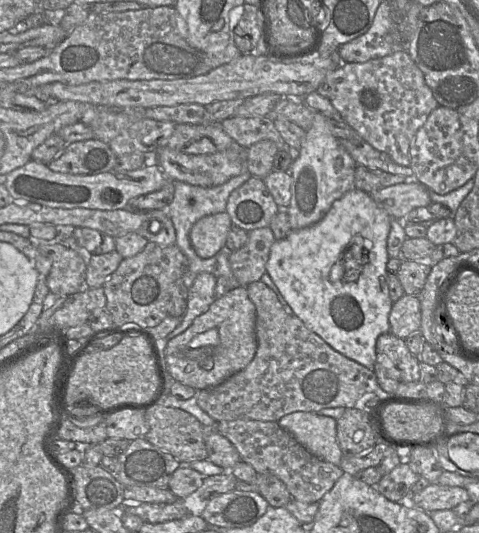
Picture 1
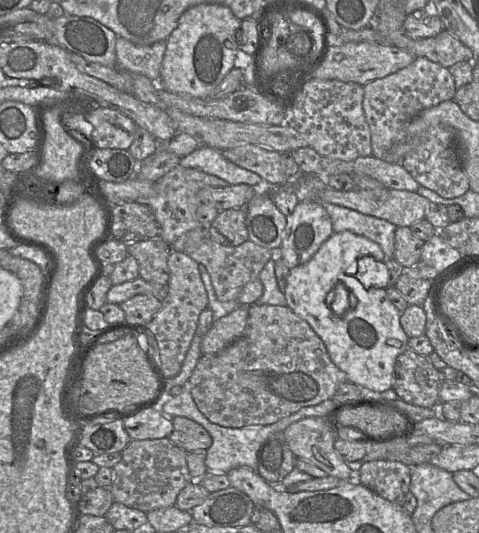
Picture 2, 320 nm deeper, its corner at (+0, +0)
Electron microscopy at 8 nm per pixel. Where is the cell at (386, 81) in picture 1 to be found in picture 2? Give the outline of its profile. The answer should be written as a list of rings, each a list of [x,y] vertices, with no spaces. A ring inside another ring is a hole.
[[[417,57],[409,66],[366,84],[364,86],[363,109],[371,132],[372,156],[385,160],[391,147],[405,138],[406,128],[416,116],[444,101],[453,100],[456,90],[451,71],[425,57]]]

